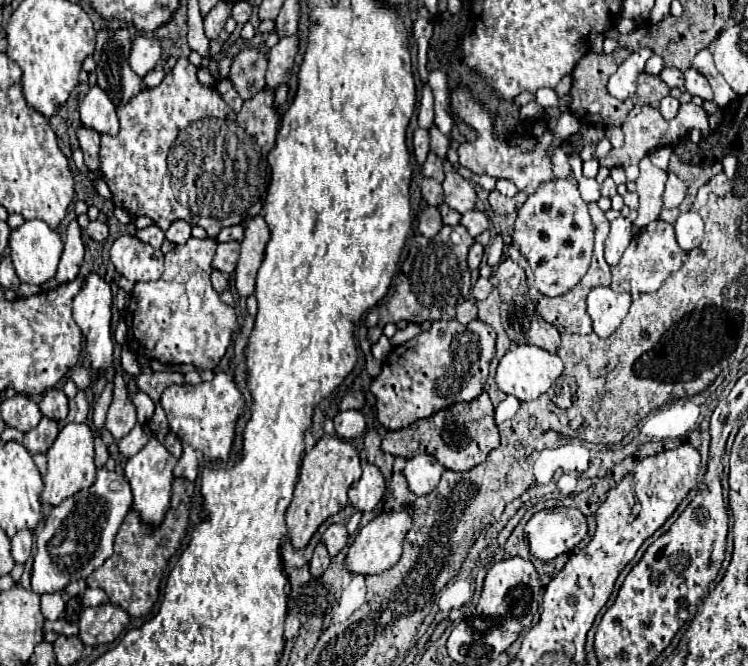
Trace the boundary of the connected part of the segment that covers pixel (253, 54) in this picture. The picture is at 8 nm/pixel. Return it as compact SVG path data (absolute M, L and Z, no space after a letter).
M246 49L234 57L228 77L234 83L240 97L250 99L266 87L266 79L264 79L266 69L268 69L266 55L260 53L258 49Z

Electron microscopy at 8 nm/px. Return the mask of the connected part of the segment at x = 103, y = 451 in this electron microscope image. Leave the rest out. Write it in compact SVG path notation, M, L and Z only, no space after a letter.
M99 434L94 437L94 449L95 449L95 465L100 469L104 465L104 461L108 459L108 447L104 445Z

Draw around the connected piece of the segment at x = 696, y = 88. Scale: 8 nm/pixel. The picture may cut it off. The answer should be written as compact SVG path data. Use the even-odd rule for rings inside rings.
M692 67L684 71L684 87L690 95L698 95L702 99L712 99L712 91L710 91L710 85L706 83L706 77Z

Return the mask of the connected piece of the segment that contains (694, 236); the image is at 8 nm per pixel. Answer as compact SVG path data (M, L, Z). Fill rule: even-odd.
M694 211L680 213L680 217L674 225L674 231L676 231L678 245L684 251L692 251L704 237L704 223L702 223L700 215L694 213Z

